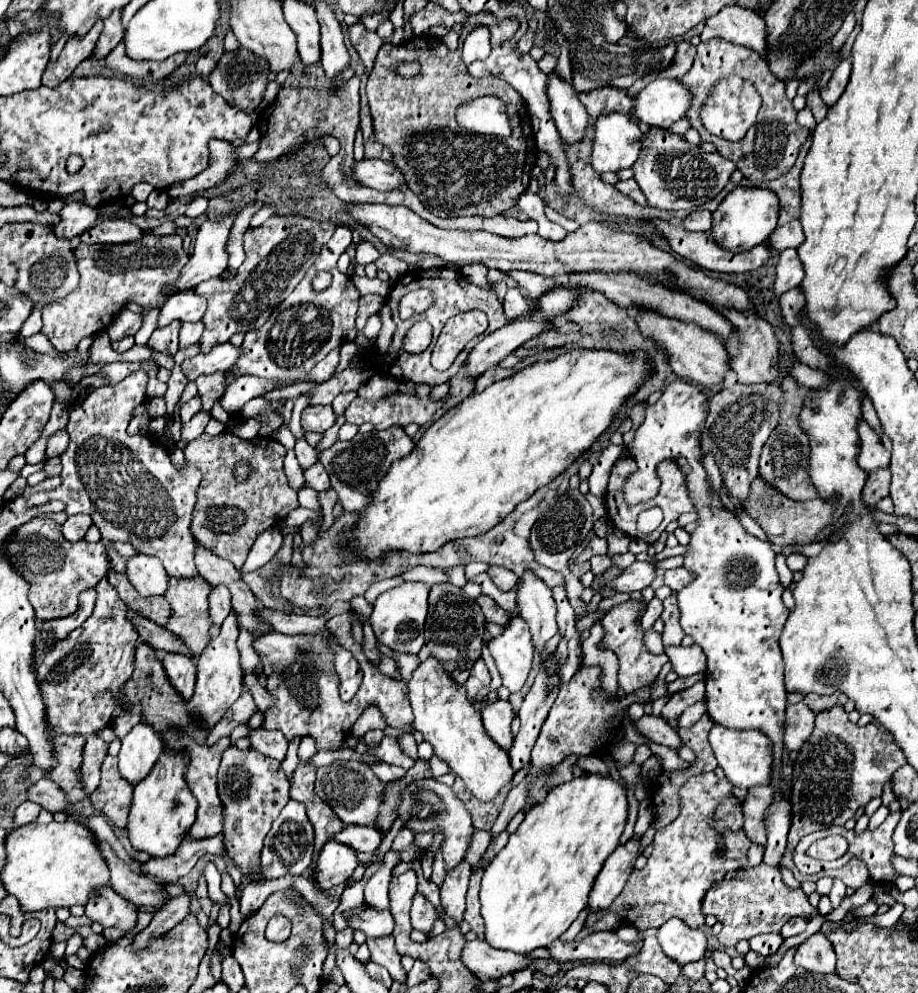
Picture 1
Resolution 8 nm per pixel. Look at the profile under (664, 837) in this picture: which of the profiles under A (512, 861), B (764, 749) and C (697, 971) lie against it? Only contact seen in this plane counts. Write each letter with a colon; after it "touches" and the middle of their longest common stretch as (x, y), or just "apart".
A: touches (616, 897)
B: touches (728, 781)
C: apart

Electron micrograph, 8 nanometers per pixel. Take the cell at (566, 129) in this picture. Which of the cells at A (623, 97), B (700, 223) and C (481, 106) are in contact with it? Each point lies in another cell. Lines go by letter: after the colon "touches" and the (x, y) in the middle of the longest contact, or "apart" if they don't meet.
A: touches (583, 105)
B: apart
C: apart

